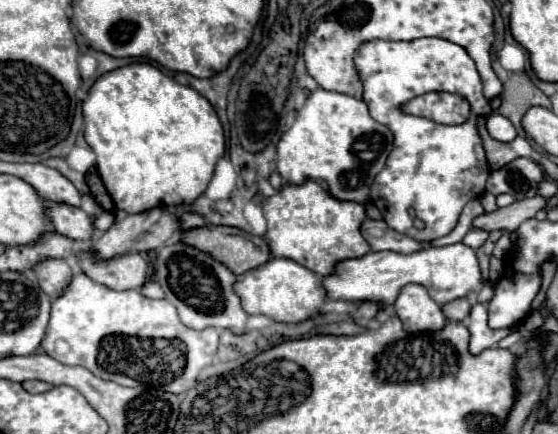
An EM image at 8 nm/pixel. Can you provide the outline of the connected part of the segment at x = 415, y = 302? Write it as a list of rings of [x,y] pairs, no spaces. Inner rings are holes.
[[[409,284],[401,290],[395,312],[407,332],[437,332],[447,324],[443,308],[433,302],[427,288],[421,284]]]

